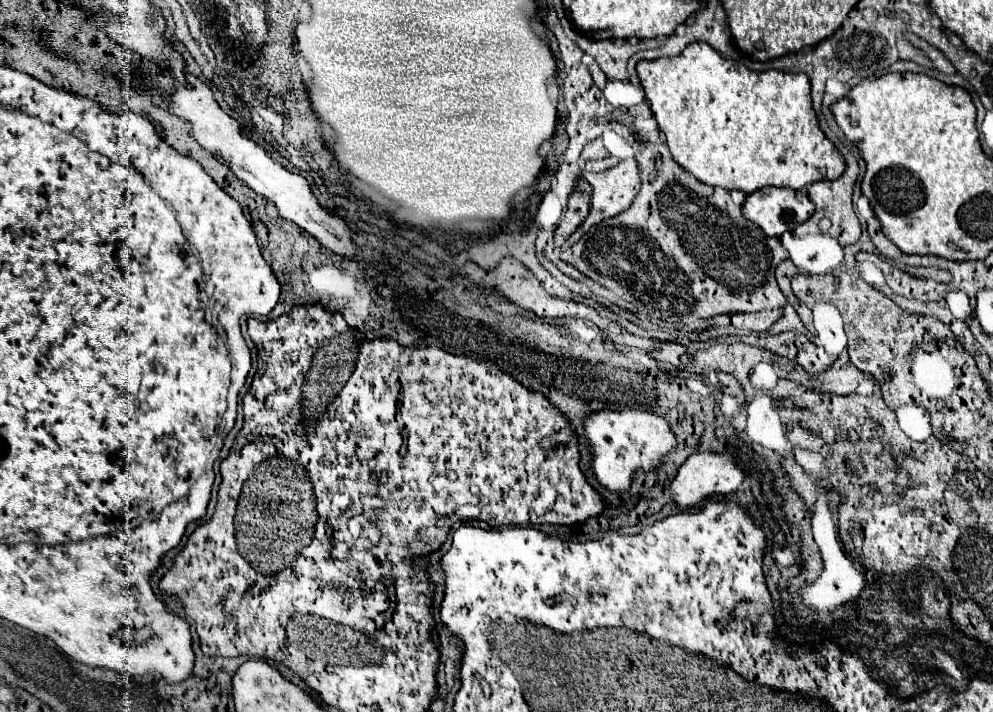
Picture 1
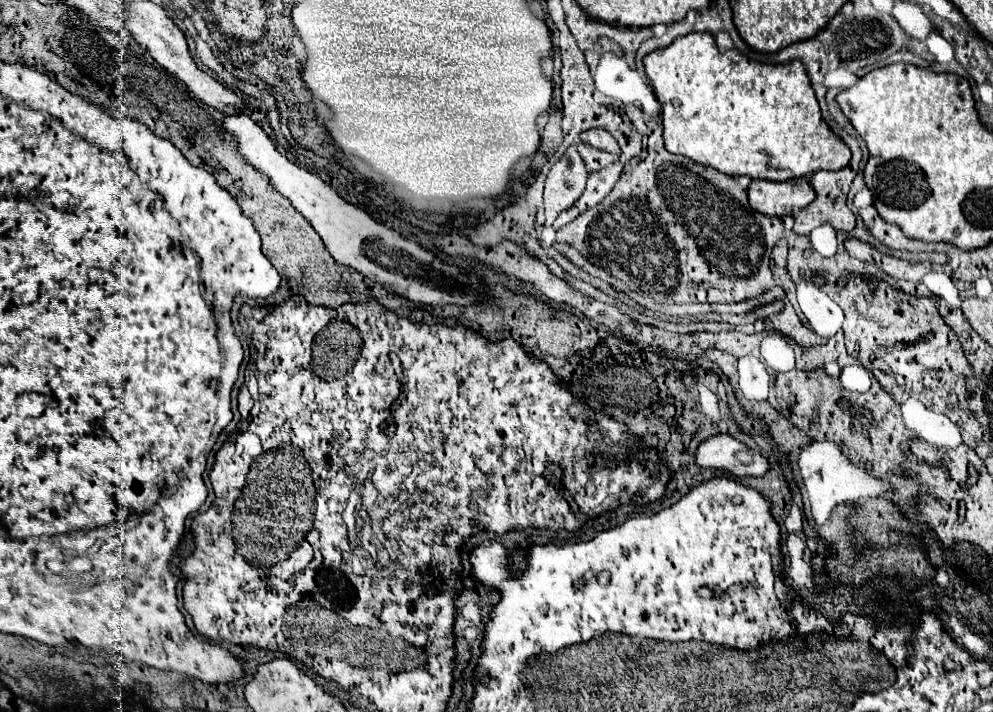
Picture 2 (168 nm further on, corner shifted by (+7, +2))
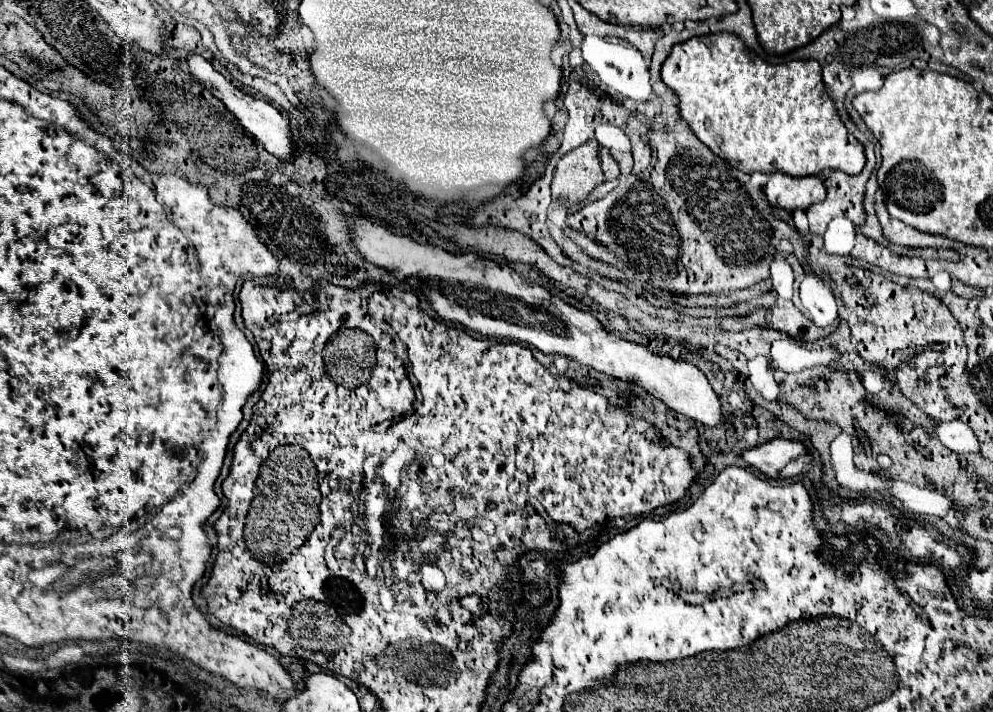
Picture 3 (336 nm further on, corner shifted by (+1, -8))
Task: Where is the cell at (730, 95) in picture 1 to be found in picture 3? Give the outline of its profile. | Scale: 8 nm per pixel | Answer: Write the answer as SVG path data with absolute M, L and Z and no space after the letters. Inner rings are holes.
M707 34L673 46L661 66L661 80L677 96L681 120L687 122L693 134L709 146L715 156L737 170L747 174L781 172L791 178L803 178L817 176L827 168L845 174L859 174L865 166L863 146L839 120L833 100L825 94L821 66L815 60L793 60L775 66L761 60L755 52L749 52L735 34Z

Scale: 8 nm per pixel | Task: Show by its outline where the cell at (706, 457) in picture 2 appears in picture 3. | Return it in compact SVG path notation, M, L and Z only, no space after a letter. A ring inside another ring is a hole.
M781 438L743 450L741 458L769 480L793 478L803 470L805 464L811 462L811 454L801 442Z

